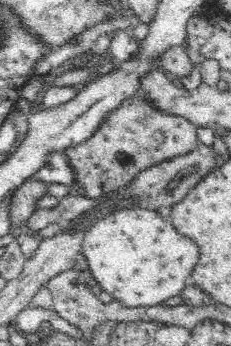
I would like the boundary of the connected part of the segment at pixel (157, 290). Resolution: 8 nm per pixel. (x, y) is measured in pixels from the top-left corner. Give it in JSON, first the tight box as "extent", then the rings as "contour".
{"extent":[81,209,198,308],"contour":[[[122,209],[98,219],[83,234],[81,248],[98,284],[128,308],[151,307],[178,296],[198,262],[198,246],[160,220],[157,210]]]}

